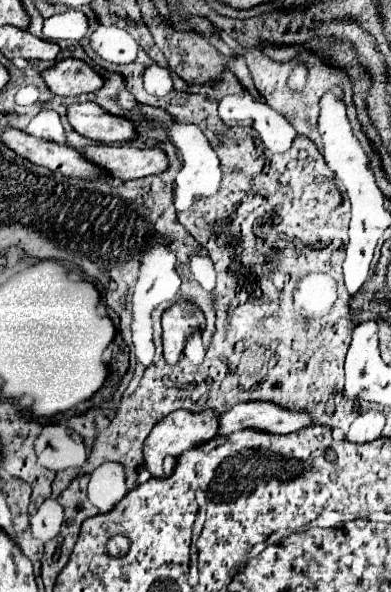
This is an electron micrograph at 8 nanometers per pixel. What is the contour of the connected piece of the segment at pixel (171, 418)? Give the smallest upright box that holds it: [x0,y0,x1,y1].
[144,410,218,478]

